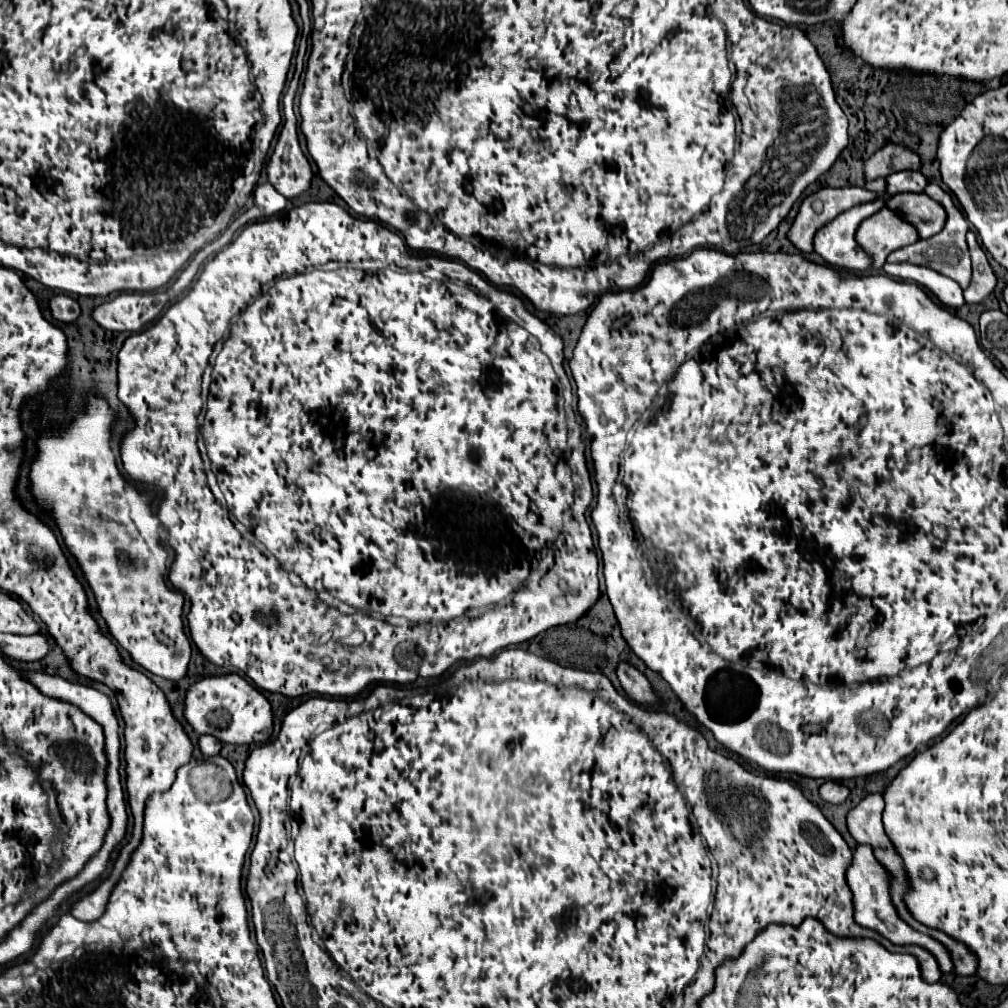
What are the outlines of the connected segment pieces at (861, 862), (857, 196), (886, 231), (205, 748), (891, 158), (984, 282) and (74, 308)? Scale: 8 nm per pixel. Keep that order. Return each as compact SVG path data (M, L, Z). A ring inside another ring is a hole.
M858 845L856 851L854 851L854 861L848 867L848 871L846 871L846 883L848 883L850 891L852 891L852 903L854 903L854 921L860 927L866 927L866 929L872 929L872 931L880 933L882 937L886 937L894 945L918 945L918 947L926 947L938 959L940 971L942 973L950 973L952 971L952 959L950 959L948 951L938 941L934 941L932 937L928 937L924 933L918 933L912 927L908 927L898 917L898 913L894 911L894 905L892 905L890 895L888 895L888 879L890 877L886 875L886 869L876 861L872 849L868 845Z
M824 187L802 201L800 211L788 231L788 241L802 253L810 253L812 239L820 227L830 223L840 213L852 209L854 205L874 201L876 197L876 193L870 193L864 187Z
M888 207L864 219L856 231L856 243L870 255L874 269L882 269L886 257L894 249L902 249L918 239L920 237L916 229L894 215L894 211L890 211Z
M202 735L202 737L198 739L198 747L200 747L202 755L212 757L212 755L218 755L218 753L220 753L222 743L220 743L218 739L214 739L212 735Z
M886 145L864 163L864 177L866 181L874 181L880 177L888 177L896 171L918 169L918 167L920 167L920 157L916 153L900 145Z
M972 231L966 233L966 243L970 249L970 257L972 257L972 283L964 291L964 299L966 299L966 303L980 303L994 291L996 275Z
M54 295L48 305L50 305L52 317L58 321L76 321L80 315L78 303L68 295Z

